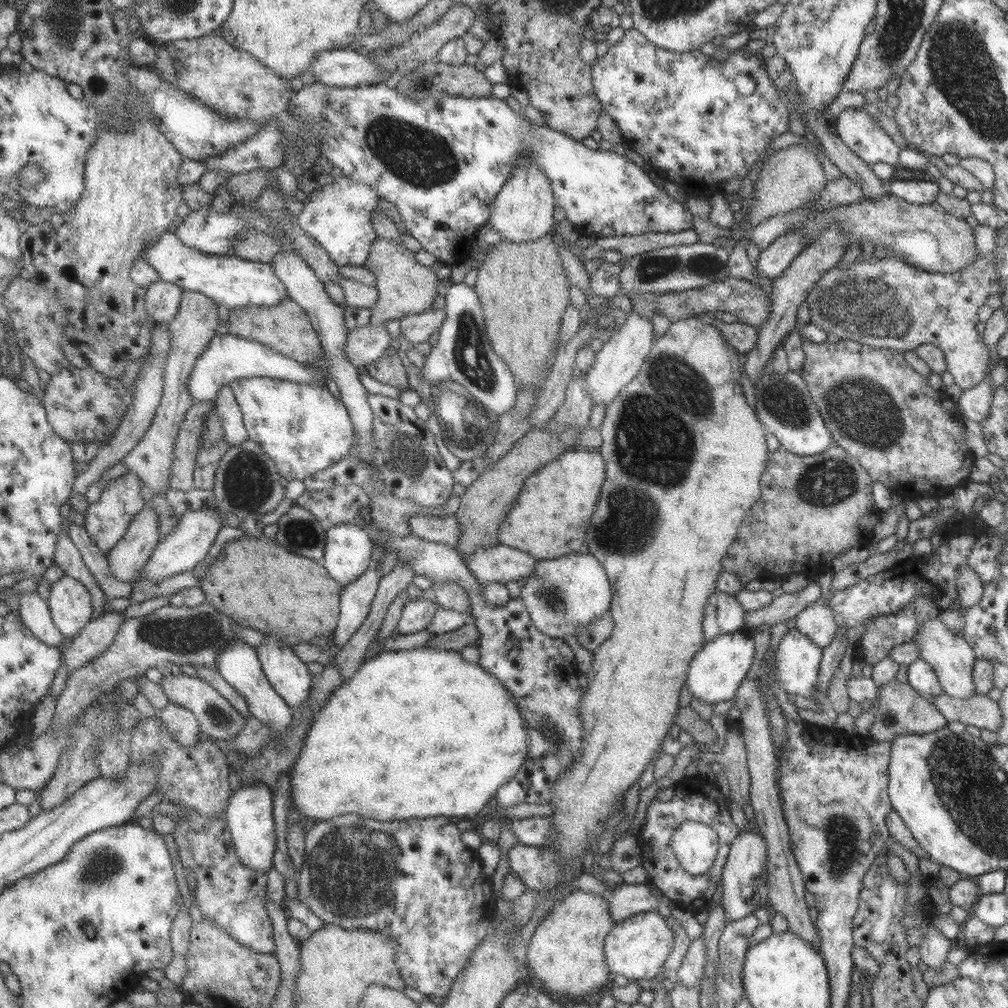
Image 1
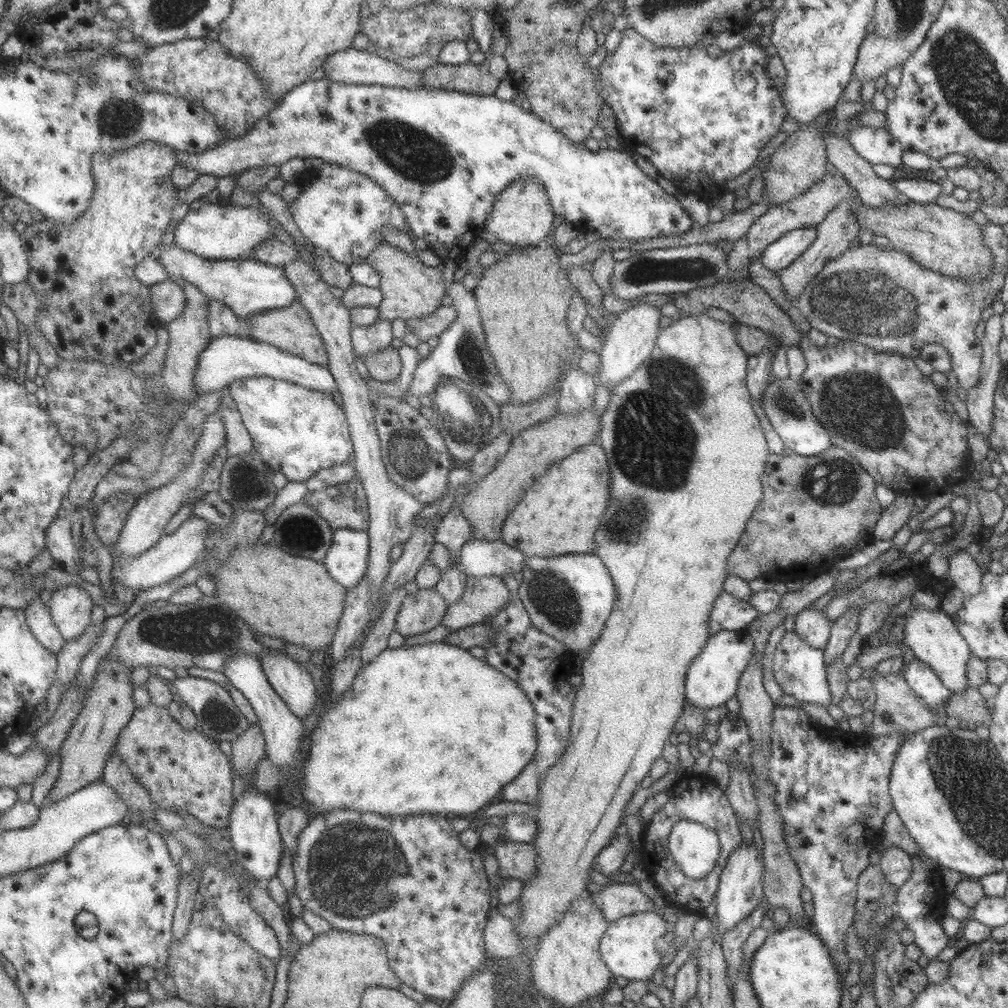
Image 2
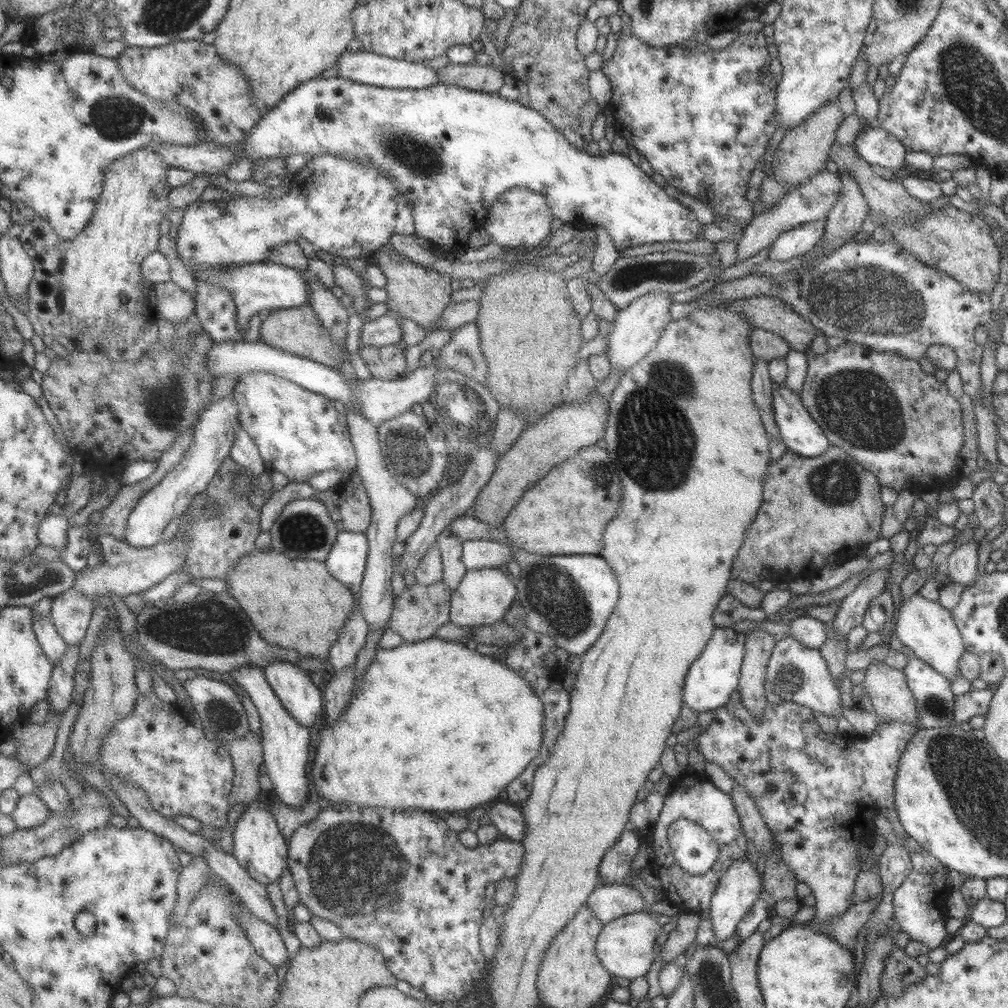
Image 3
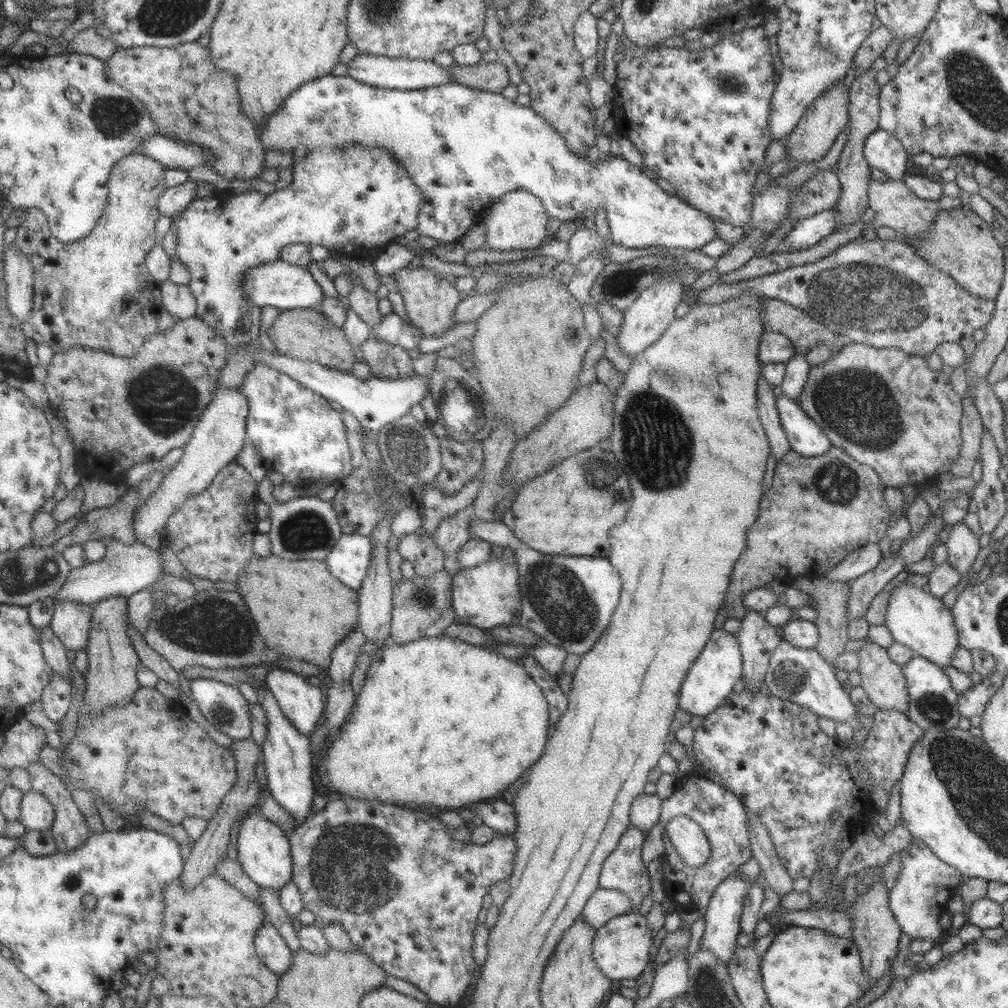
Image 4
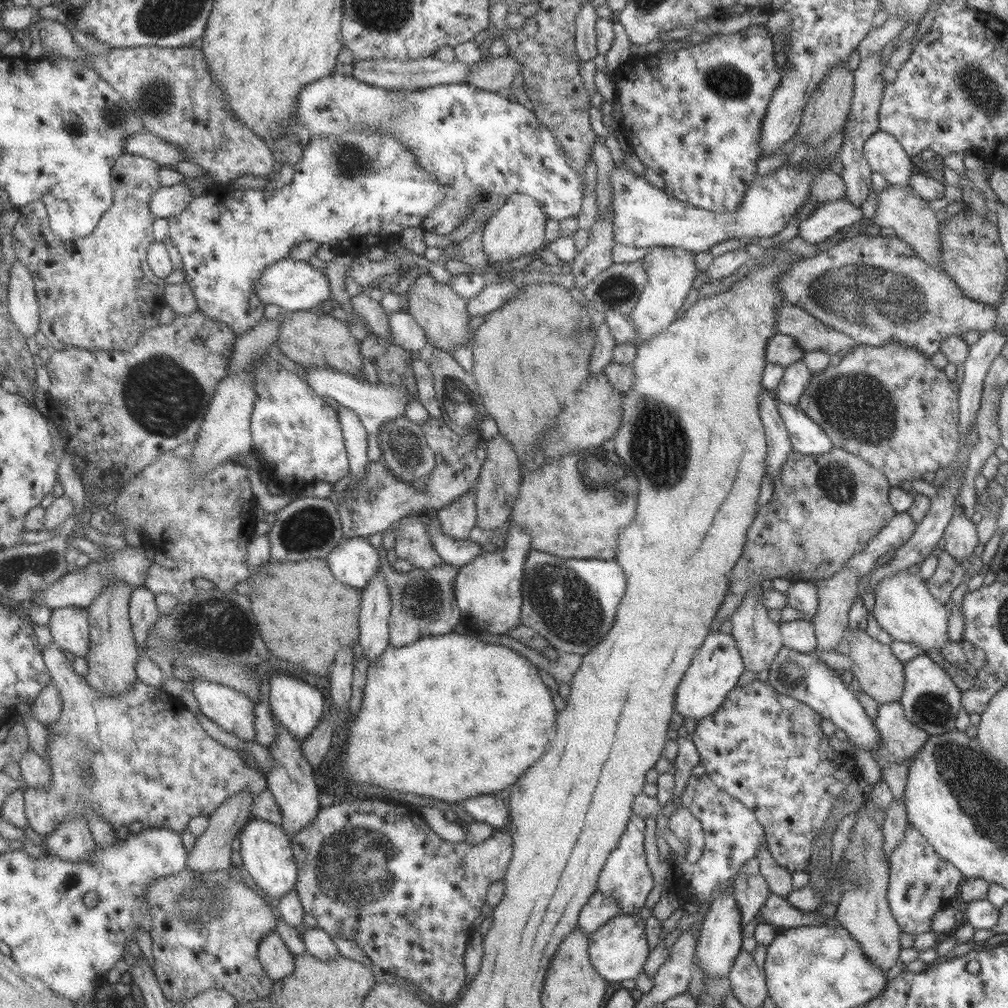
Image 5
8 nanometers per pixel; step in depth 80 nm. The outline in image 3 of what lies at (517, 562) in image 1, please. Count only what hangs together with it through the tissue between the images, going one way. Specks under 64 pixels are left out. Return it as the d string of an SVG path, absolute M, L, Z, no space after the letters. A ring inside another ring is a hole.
M476 539L467 540L463 544L462 561L466 571L500 570L512 557L512 551L499 542Z

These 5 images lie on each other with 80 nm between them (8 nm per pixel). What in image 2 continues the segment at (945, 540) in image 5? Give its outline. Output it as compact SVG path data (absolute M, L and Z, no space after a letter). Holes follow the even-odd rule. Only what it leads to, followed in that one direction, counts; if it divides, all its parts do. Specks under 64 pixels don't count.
M959 550L957 553L949 555L947 564L947 578L951 587L959 589L964 598L975 596L979 592L983 573L973 558L967 555L965 551Z

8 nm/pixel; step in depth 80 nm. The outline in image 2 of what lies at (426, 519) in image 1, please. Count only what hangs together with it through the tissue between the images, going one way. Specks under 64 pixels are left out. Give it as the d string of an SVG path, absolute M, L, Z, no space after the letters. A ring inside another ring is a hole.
M458 508L447 512L437 521L433 535L435 535L433 539L436 544L441 544L457 554L465 542L473 539L473 531L469 527L469 522L465 521Z

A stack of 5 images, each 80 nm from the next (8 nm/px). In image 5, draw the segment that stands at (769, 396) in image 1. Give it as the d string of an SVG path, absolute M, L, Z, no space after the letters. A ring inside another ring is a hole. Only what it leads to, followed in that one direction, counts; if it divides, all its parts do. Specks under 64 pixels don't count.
M778 402L776 409L785 425L793 452L799 455L822 455L832 449L832 442L799 407Z

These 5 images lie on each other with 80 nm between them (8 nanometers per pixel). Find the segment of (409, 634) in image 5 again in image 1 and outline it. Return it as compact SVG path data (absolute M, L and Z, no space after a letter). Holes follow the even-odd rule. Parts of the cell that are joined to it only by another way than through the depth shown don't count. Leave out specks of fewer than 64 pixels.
M429 594L418 599L408 601L403 605L400 612L400 619L397 623L399 635L414 634L429 625L439 606L435 603L435 598Z

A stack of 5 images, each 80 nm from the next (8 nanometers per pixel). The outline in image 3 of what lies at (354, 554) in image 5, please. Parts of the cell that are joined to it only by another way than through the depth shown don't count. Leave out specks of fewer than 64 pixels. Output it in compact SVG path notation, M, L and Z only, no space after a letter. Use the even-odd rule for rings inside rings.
M341 531L326 564L331 575L358 594L364 582L369 553L370 543L365 533Z

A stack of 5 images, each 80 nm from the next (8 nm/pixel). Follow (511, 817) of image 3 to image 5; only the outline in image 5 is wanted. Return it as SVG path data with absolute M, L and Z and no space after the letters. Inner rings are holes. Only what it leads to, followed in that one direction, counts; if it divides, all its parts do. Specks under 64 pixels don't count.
M480 794L462 803L467 819L484 822L497 830L508 828L510 814L508 805L492 794Z

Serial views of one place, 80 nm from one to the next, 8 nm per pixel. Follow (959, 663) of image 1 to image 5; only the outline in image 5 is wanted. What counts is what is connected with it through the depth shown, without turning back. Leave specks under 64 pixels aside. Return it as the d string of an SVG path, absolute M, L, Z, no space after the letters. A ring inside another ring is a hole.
M901 570L887 579L879 581L873 590L874 605L871 614L877 624L885 630L891 640L910 643L927 654L931 649L941 652L947 645L947 616L945 607L927 590L925 581L918 574L907 574Z

